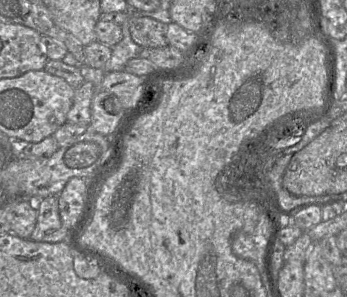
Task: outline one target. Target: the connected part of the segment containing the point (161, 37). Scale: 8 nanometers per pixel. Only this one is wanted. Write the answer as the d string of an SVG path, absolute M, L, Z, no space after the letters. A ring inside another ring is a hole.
M129 17L128 23L133 41L142 48L158 48L168 45L167 24L150 17Z

